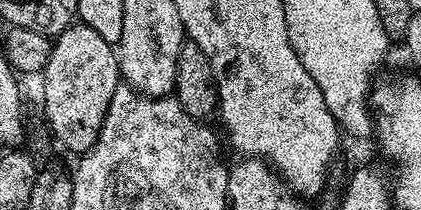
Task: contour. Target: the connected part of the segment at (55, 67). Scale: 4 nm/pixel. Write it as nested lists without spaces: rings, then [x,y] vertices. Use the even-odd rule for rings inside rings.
[[[77,21],[62,35],[52,40],[53,52],[43,72],[45,84],[41,95],[45,98],[45,119],[53,135],[69,151],[90,151],[103,129],[111,97],[122,82],[121,64],[117,61],[114,44],[103,41],[95,29]]]

